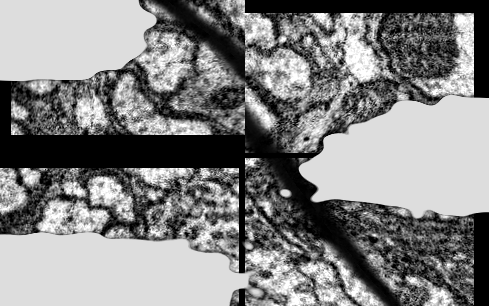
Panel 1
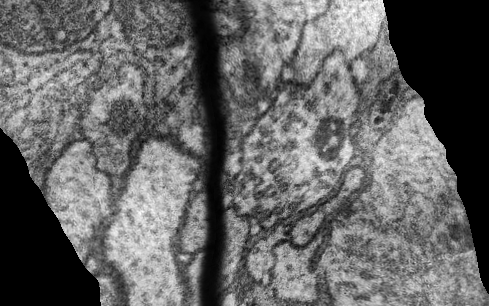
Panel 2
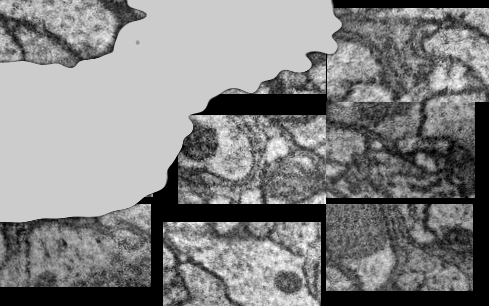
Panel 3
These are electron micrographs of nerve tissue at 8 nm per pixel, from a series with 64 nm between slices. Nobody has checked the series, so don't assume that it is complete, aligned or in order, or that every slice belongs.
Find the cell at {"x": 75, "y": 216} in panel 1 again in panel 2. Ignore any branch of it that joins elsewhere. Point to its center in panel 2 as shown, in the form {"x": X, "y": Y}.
{"x": 293, "y": 277}

